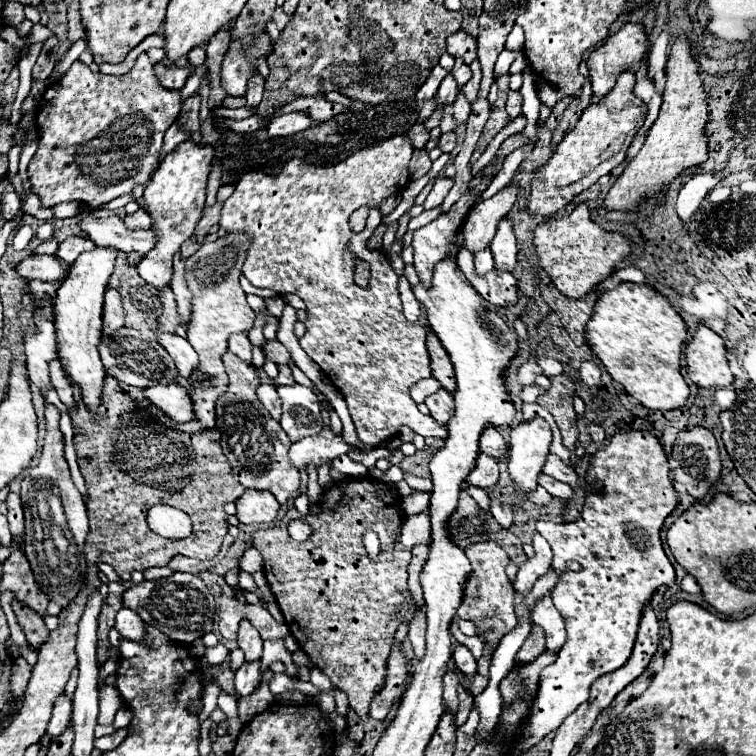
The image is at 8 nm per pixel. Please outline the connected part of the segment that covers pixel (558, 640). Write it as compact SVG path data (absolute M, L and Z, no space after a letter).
M545 593L539 601L535 601L535 605L531 609L531 619L535 625L541 625L545 629L547 649L559 651L563 647L563 641L567 639L567 635L565 635L563 617L551 601L551 593Z

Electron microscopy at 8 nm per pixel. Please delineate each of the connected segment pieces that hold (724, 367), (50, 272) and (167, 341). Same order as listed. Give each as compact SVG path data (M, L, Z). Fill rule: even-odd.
M699 325L695 337L687 343L685 361L689 379L701 389L719 389L733 383L723 339L705 325Z
M29 255L17 265L17 273L23 279L41 279L41 281L57 281L65 279L67 267L53 255Z
M155 331L155 335L159 337L159 343L167 349L171 359L175 361L175 367L177 367L179 375L189 379L193 375L193 371L197 369L197 365L199 365L197 353L189 345L189 341L179 337L179 335L165 335L165 333L159 333L159 331Z

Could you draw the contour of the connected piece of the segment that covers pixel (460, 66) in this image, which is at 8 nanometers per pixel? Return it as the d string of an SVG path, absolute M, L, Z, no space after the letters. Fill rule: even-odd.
M455 59L455 67L453 67L453 77L457 77L457 83L459 83L459 87L463 87L469 79L471 79L471 69L469 69L469 65L465 65L461 59Z

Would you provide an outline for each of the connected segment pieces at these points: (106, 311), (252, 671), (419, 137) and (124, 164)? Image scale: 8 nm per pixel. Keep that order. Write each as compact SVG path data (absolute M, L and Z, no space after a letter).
M109 287L105 291L105 307L103 307L103 333L113 333L113 329L123 327L123 307L121 295L117 289Z
M255 661L255 665L247 665L243 663L237 673L235 673L235 681L233 681L233 687L235 687L235 693L239 697L247 697L255 691L255 685L257 685L257 679L259 679L259 661Z
M419 121L413 129L411 129L411 139L413 139L413 147L415 149L425 149L425 143L429 141L429 129L425 127L425 121Z
M141 53L135 67L121 77L93 73L87 65L75 61L57 83L47 87L35 109L39 149L31 159L27 173L33 193L41 199L41 207L55 207L63 201L81 201L95 209L131 193L137 185L147 185L157 167L163 135L175 123L181 101L181 91L165 89L159 83L147 53Z

